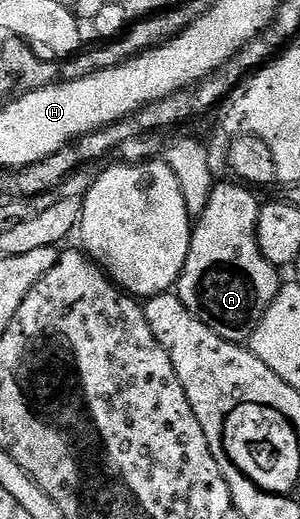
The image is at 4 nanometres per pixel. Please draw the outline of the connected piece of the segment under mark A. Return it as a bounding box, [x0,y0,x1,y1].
[175,182,283,344]

